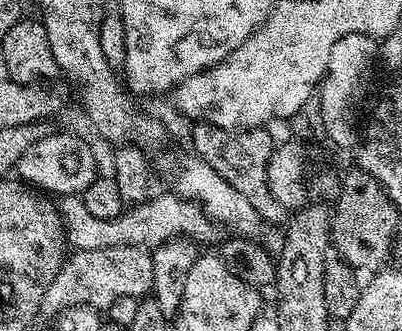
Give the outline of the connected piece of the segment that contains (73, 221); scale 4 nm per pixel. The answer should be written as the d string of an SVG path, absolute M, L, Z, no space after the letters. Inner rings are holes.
M177 194L169 195L151 195L143 204L127 207L116 218L96 218L88 211L88 206L84 206L81 195L63 196L60 200L60 215L62 229L66 231L66 243L71 249L83 252L104 250L112 246L136 246L153 250L164 242L181 236L187 236L195 242L212 239L216 224L206 215L201 204L184 200Z

